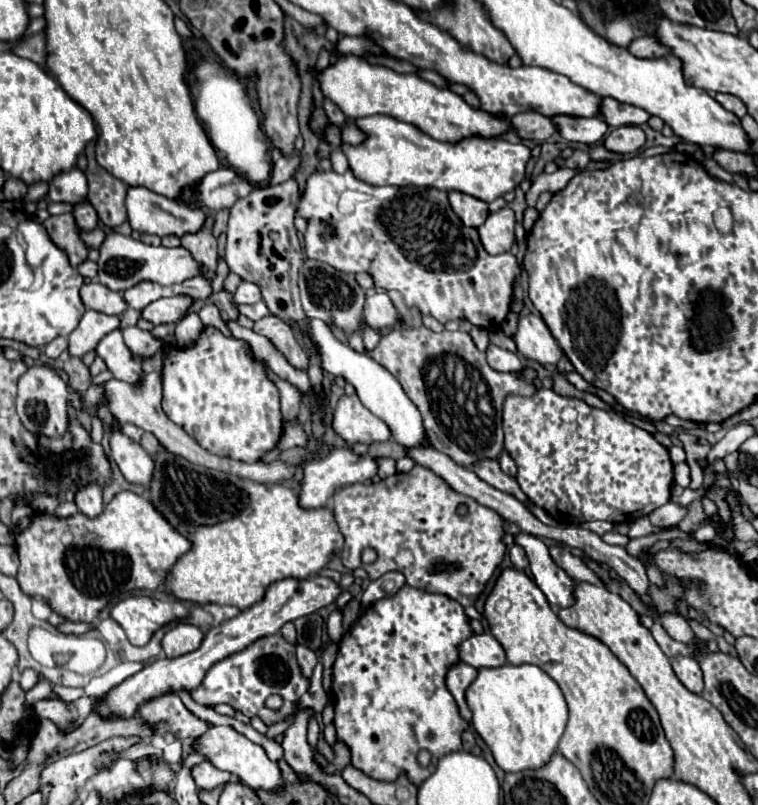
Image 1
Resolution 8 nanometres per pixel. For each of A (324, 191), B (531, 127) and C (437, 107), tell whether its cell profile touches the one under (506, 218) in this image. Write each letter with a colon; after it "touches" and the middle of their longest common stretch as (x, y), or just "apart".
A: touches (485, 249)
B: apart
C: apart

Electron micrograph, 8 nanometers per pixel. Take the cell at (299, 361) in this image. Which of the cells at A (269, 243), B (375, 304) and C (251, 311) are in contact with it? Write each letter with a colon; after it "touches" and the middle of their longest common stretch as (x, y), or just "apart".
A: touches (280, 317)
B: apart
C: touches (262, 318)

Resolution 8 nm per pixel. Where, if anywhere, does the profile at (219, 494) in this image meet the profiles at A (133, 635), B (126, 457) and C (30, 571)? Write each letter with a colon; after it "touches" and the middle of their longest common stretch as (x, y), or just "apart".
A: touches (179, 599)
B: touches (152, 472)
C: touches (175, 530)

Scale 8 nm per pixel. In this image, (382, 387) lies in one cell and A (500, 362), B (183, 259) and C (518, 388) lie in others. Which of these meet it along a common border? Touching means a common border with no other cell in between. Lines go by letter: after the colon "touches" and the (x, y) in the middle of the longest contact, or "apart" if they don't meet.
A: apart
B: apart
C: touches (403, 392)

